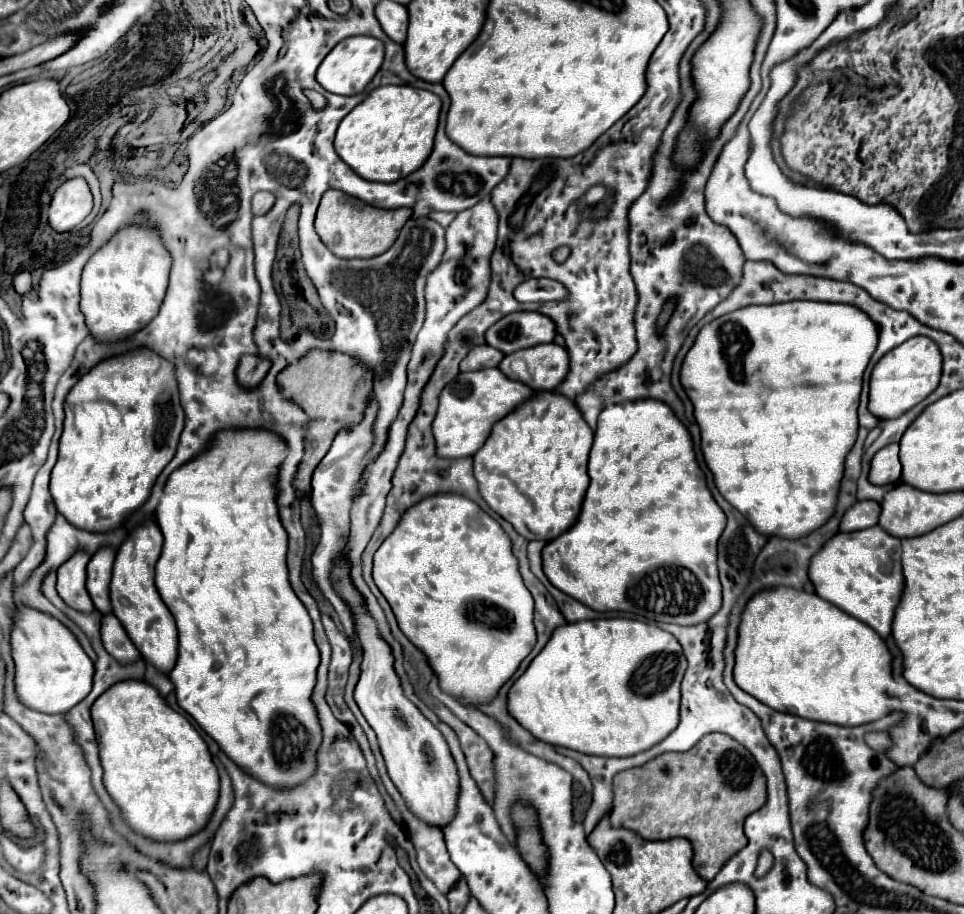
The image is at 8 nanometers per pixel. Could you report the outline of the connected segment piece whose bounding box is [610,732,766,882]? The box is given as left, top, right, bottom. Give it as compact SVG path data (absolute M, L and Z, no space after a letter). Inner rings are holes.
M712 732L706 734L688 752L660 754L638 768L630 768L616 774L614 808L610 814L610 822L616 828L636 830L642 838L648 840L670 840L670 838L690 840L694 848L694 868L704 880L710 882L720 872L720 868L748 844L742 824L748 814L760 810L764 804L766 804L766 778L758 768L754 756L728 734Z

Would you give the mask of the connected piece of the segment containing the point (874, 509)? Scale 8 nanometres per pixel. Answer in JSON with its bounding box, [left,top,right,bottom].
[840,500,880,532]

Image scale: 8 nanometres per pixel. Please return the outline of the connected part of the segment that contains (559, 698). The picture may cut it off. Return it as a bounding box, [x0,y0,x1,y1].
[508,618,686,756]

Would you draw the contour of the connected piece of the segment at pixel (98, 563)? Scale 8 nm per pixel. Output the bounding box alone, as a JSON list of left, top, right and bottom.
[86,546,116,614]

